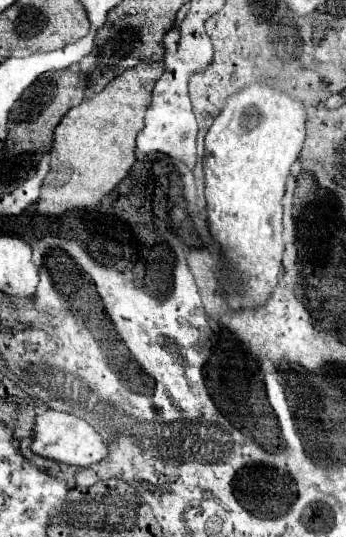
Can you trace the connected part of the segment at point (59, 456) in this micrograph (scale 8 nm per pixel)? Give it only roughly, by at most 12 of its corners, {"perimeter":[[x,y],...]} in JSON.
{"perimeter":[[48,409],[34,425],[32,451],[90,467],[108,455],[90,423]]}

